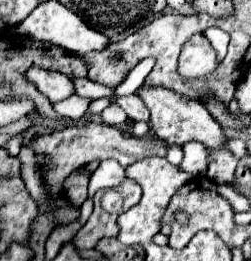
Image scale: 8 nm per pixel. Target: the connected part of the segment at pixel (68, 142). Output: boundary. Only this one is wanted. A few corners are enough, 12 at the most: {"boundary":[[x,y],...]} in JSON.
{"boundary":[[91,121],[25,143],[51,193],[83,163],[167,155],[157,139]]}

